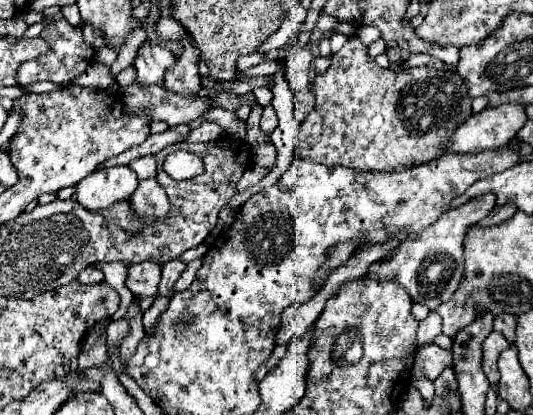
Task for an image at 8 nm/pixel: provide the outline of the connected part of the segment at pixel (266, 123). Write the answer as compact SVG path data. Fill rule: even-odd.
M268 105L268 107L264 107L264 113L262 113L262 119L260 119L260 129L264 131L264 133L272 133L274 129L278 127L278 119L276 119L276 111L274 111L274 107L272 105Z

